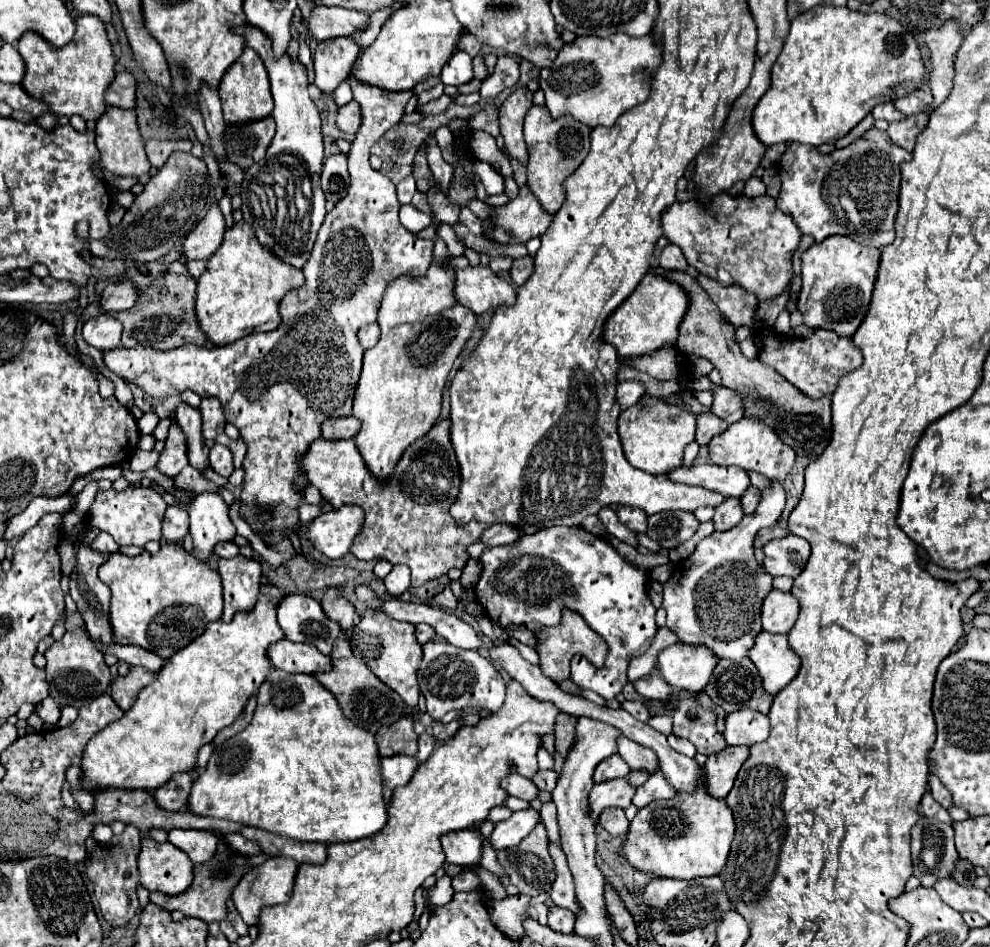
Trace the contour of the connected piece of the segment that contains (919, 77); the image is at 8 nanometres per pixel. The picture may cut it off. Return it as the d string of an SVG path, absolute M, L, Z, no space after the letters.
M815 5L791 21L783 51L771 69L771 87L753 111L753 129L765 145L775 143L835 143L845 137L879 99L895 101L919 89L929 69L921 59L917 33L887 13L861 13L847 7Z

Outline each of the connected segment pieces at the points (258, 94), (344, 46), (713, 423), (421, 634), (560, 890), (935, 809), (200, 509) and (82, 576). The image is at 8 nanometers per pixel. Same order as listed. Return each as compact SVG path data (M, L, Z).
M245 47L241 57L225 71L217 89L219 89L223 115L225 115L227 123L251 121L251 119L261 119L261 117L271 115L273 97L269 91L269 75L267 75L263 61L259 59L259 55L251 47Z
M351 37L321 41L313 55L315 85L323 93L333 93L351 75L359 51L359 45Z
M711 411L699 413L699 415L697 415L697 439L695 439L695 441L697 441L699 445L707 445L715 435L723 433L727 427L729 427L729 423L723 421L723 419L719 419L719 417L713 415Z
M419 623L415 635L417 635L417 641L423 645L423 643L427 643L427 641L431 641L435 637L435 629L431 625L427 625L427 623Z
M549 843L549 847L551 847L551 857L555 859L555 867L557 867L557 879L555 879L549 895L555 905L565 907L577 915L581 911L581 905L575 899L575 885L573 885L573 877L567 867L567 859L563 855L563 849L555 843Z
M927 791L925 795L923 795L923 799L921 799L921 813L923 813L923 817L941 817L943 821L951 821L951 817L949 817L949 813L931 797L931 793Z
M201 493L193 499L191 507L187 509L189 517L191 517L191 537L193 537L193 555L199 561L209 561L209 557L213 555L213 547L221 541L231 541L235 537L235 527L229 519L229 509L227 503L217 495L217 493Z
M89 545L79 547L79 551L77 551L77 567L71 573L71 591L69 591L69 595L77 603L79 613L83 617L83 621L85 621L85 627L87 627L91 639L95 643L101 643L101 645L115 645L113 643L113 627L111 627L111 621L109 621L111 589L101 579L97 579L97 569L103 563L103 559L105 559L105 555L93 551Z

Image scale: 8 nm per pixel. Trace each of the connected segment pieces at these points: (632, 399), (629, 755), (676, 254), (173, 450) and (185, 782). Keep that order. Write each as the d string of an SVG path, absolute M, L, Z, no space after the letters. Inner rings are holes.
M621 381L617 385L617 399L621 409L635 405L643 393L645 393L645 385L641 381Z
M619 737L619 755L627 761L627 765L633 771L655 773L659 769L659 759L657 759L655 751L651 751L647 747L639 747L639 743L635 743L627 737Z
M667 245L661 253L659 265L665 271L685 271L687 269L687 261L683 257L683 251L677 245Z
M177 423L171 425L167 441L165 441L165 451L161 453L161 459L157 463L157 469L161 469L165 475L175 477L185 465L189 463L187 459L187 441Z
M191 773L173 775L173 781L169 781L157 789L157 793L155 793L157 803L167 811L183 811L187 807L193 781L195 779Z

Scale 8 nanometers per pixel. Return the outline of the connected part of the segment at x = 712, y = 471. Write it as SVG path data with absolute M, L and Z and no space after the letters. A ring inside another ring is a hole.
M697 465L697 467L679 467L667 473L671 481L699 485L711 491L721 493L723 497L741 497L751 481L749 473L741 467L719 467L719 465Z

